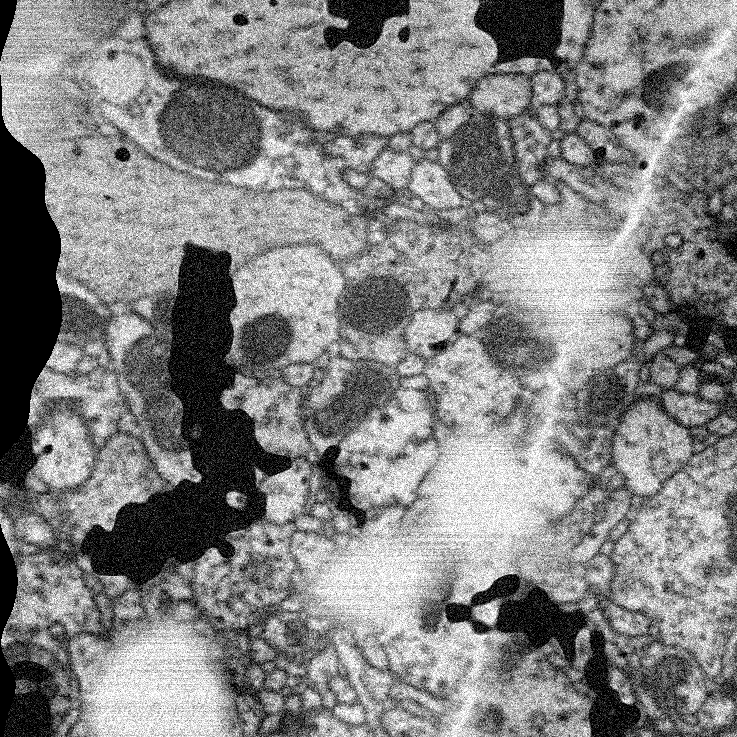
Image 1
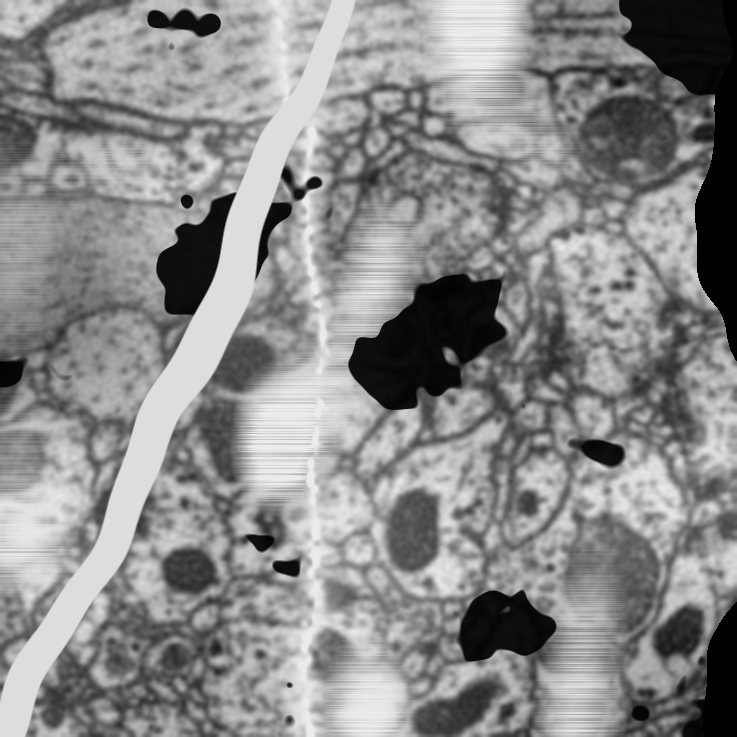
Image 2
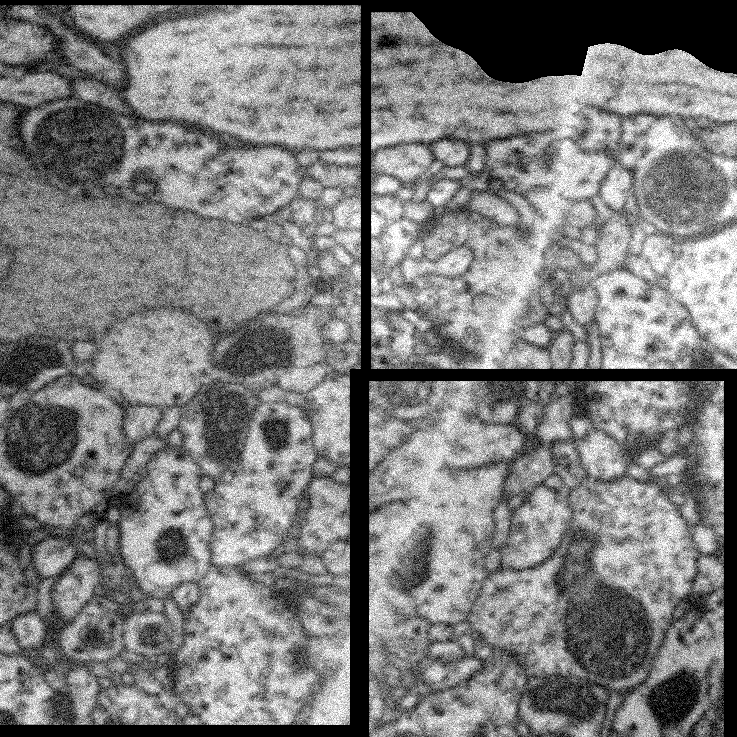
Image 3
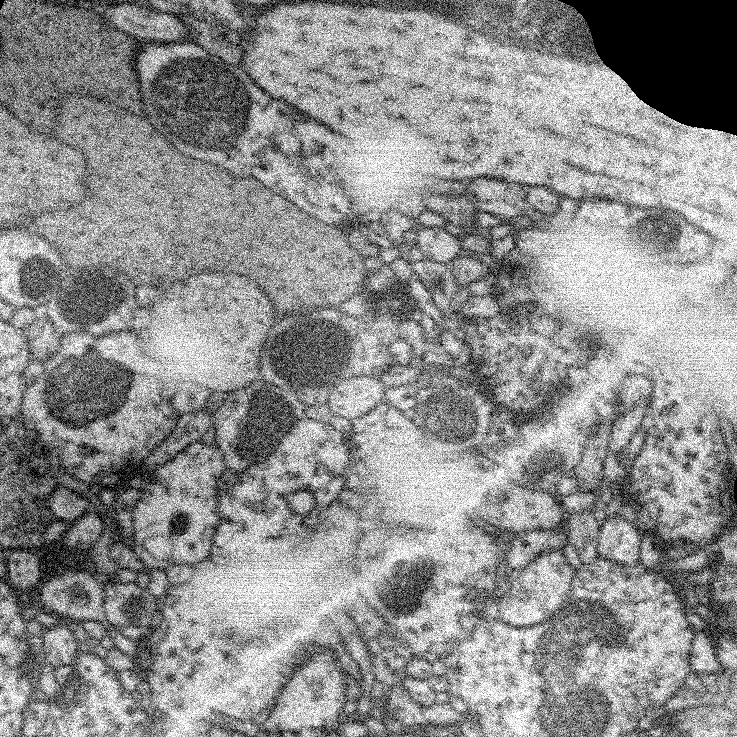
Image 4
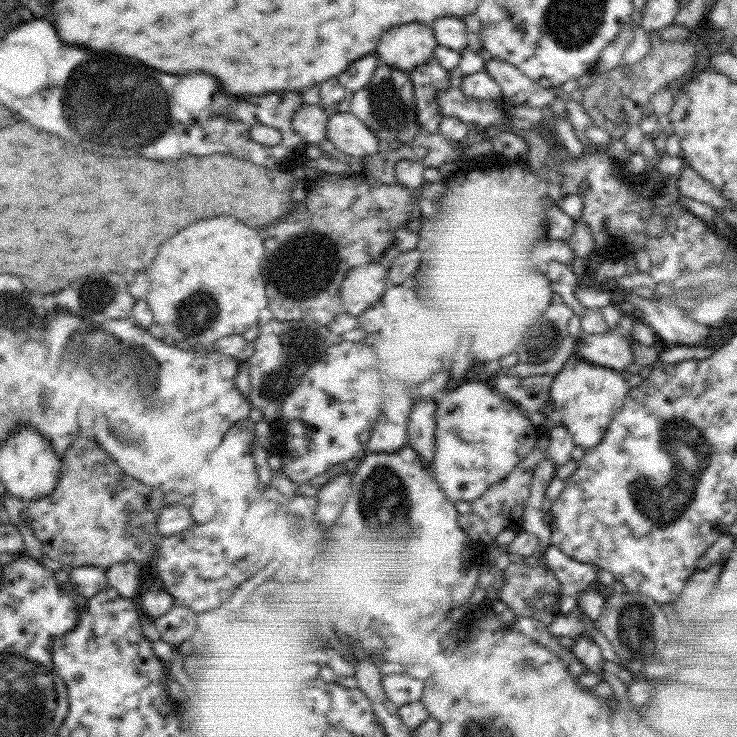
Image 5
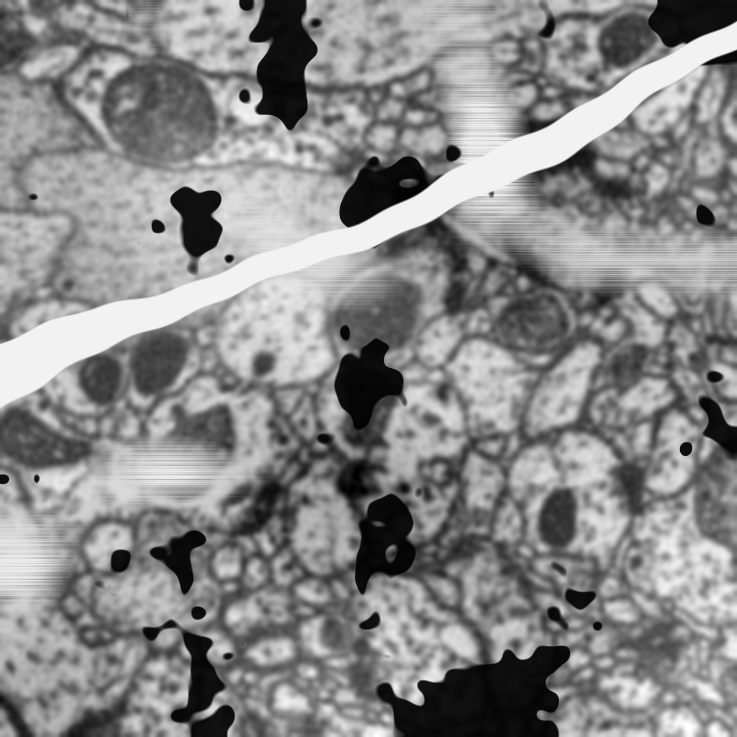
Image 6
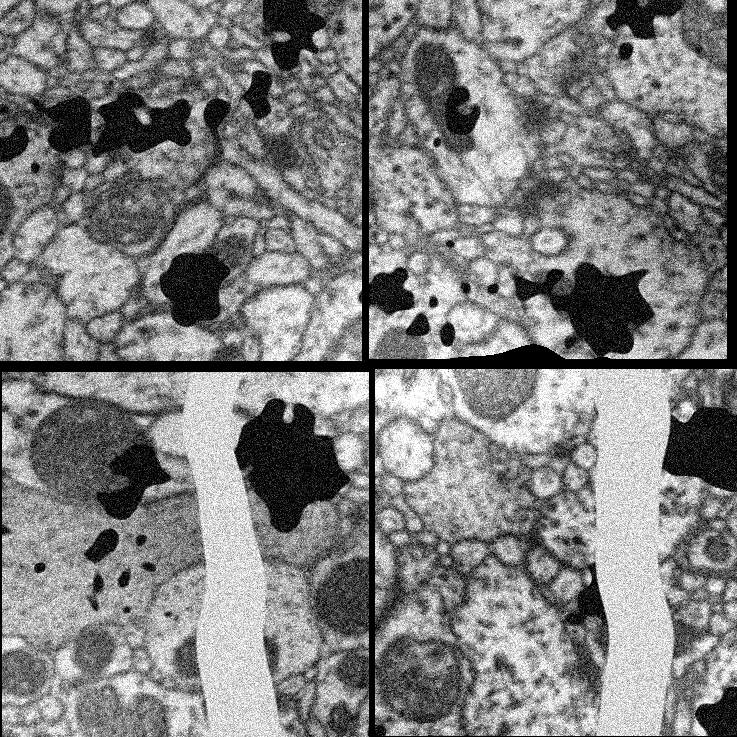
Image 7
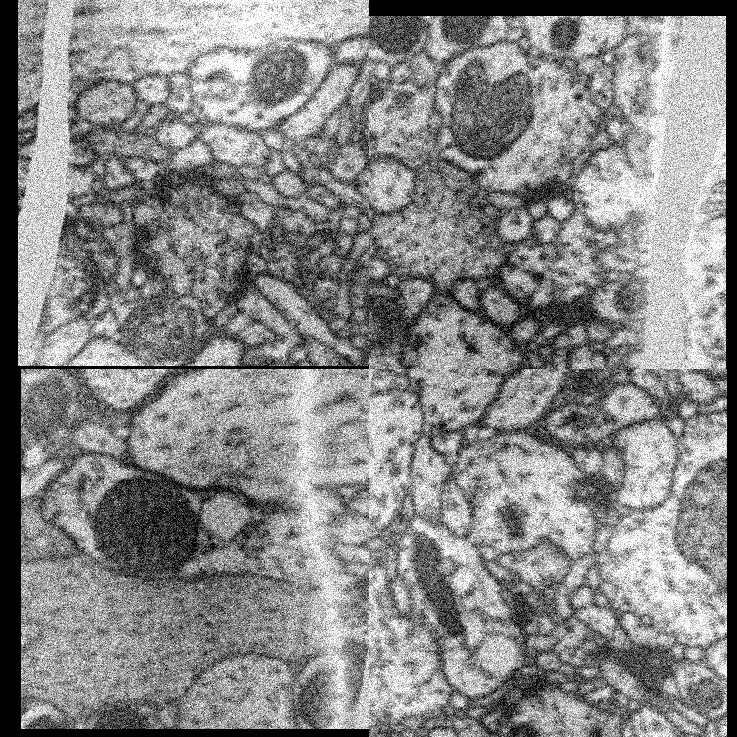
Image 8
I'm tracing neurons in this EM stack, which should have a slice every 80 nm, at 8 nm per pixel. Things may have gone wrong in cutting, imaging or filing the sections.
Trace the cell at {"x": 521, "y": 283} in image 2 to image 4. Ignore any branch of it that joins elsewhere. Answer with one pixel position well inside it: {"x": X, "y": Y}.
{"x": 589, "y": 471}

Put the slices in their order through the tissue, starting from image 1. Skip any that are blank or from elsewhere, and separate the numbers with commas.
1, 5, 7, 8, 6, 4, 3, 2

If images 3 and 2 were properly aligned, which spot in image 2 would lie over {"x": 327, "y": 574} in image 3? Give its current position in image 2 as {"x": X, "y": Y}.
{"x": 349, "y": 559}

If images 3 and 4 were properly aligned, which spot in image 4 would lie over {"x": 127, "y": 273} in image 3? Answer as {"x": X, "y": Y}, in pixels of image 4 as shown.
{"x": 208, "y": 236}

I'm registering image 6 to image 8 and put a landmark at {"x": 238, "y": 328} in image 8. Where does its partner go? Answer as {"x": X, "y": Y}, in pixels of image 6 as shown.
{"x": 610, "y": 323}

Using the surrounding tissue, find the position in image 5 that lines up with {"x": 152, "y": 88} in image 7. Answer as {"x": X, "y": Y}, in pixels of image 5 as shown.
{"x": 487, "y": 160}

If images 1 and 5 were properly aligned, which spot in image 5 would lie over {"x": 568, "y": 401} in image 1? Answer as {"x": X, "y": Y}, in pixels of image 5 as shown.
{"x": 504, "y": 358}

